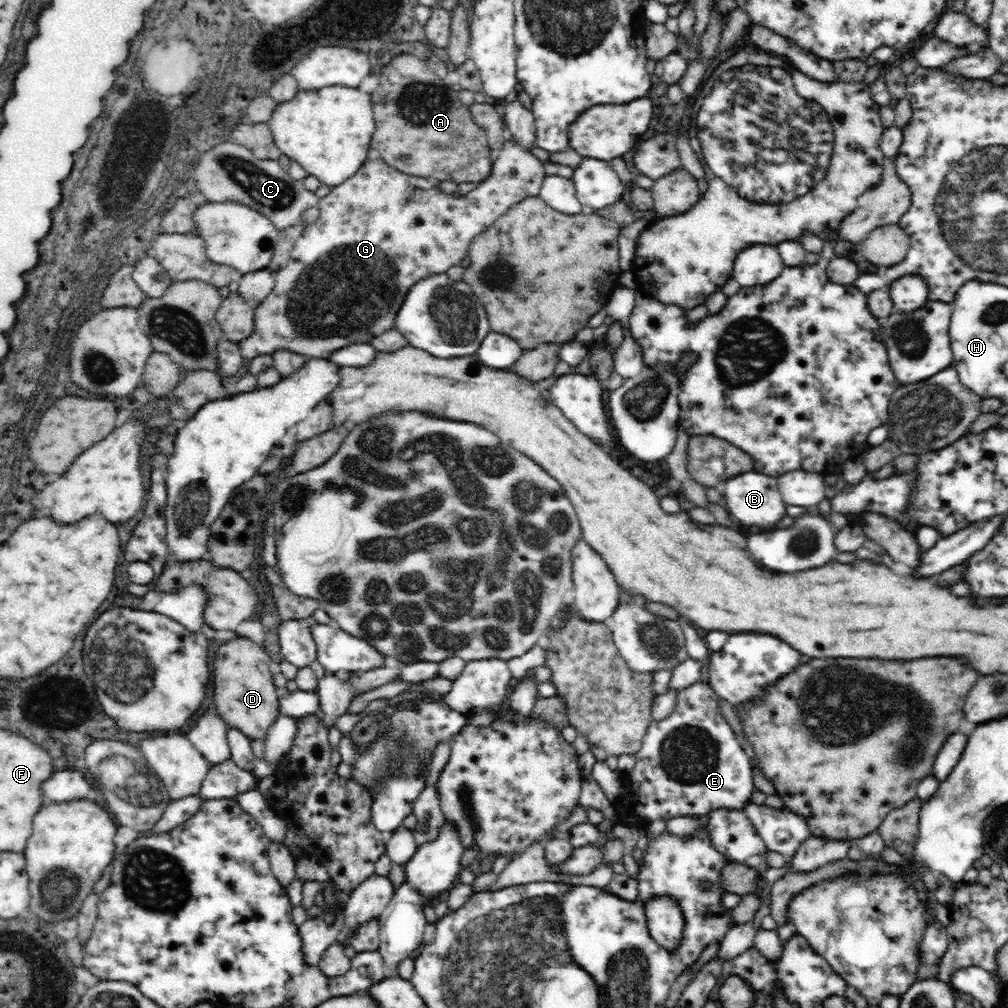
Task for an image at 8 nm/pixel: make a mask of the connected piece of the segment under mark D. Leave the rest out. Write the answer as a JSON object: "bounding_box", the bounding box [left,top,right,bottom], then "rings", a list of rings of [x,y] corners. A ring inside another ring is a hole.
{"bounding_box":[212,638,282,744],"rings":[[[236,638],[218,648],[218,656],[212,664],[217,714],[229,727],[246,735],[250,742],[265,744],[268,729],[281,715],[279,698],[282,692],[274,685],[270,662],[270,656],[256,642],[248,638]]]}

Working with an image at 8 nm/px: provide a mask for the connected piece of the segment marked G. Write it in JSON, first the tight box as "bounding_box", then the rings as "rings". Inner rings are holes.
{"bounding_box":[239,138,545,360],"rings":[[[507,138],[502,143],[502,148],[495,154],[492,173],[488,179],[479,183],[478,188],[468,192],[465,196],[449,195],[441,191],[438,186],[427,185],[424,177],[408,175],[393,169],[384,163],[384,160],[368,160],[366,164],[360,167],[354,176],[345,180],[342,184],[332,187],[330,192],[319,198],[316,208],[319,210],[317,220],[308,225],[303,233],[295,240],[295,245],[291,251],[291,257],[282,270],[273,273],[275,284],[272,292],[255,308],[253,322],[255,328],[252,334],[239,342],[241,355],[247,360],[256,358],[261,354],[270,354],[273,356],[278,351],[290,351],[303,354],[309,358],[328,359],[336,350],[348,346],[348,344],[358,344],[358,342],[371,342],[372,338],[380,336],[384,331],[390,330],[394,326],[394,316],[400,310],[405,294],[412,288],[416,281],[436,273],[445,273],[449,268],[459,266],[460,263],[468,256],[469,244],[472,244],[475,236],[483,233],[488,227],[494,224],[495,220],[512,206],[516,206],[522,200],[529,197],[539,197],[543,180],[545,179],[545,163],[535,158],[532,154],[525,152],[518,144]]]}

